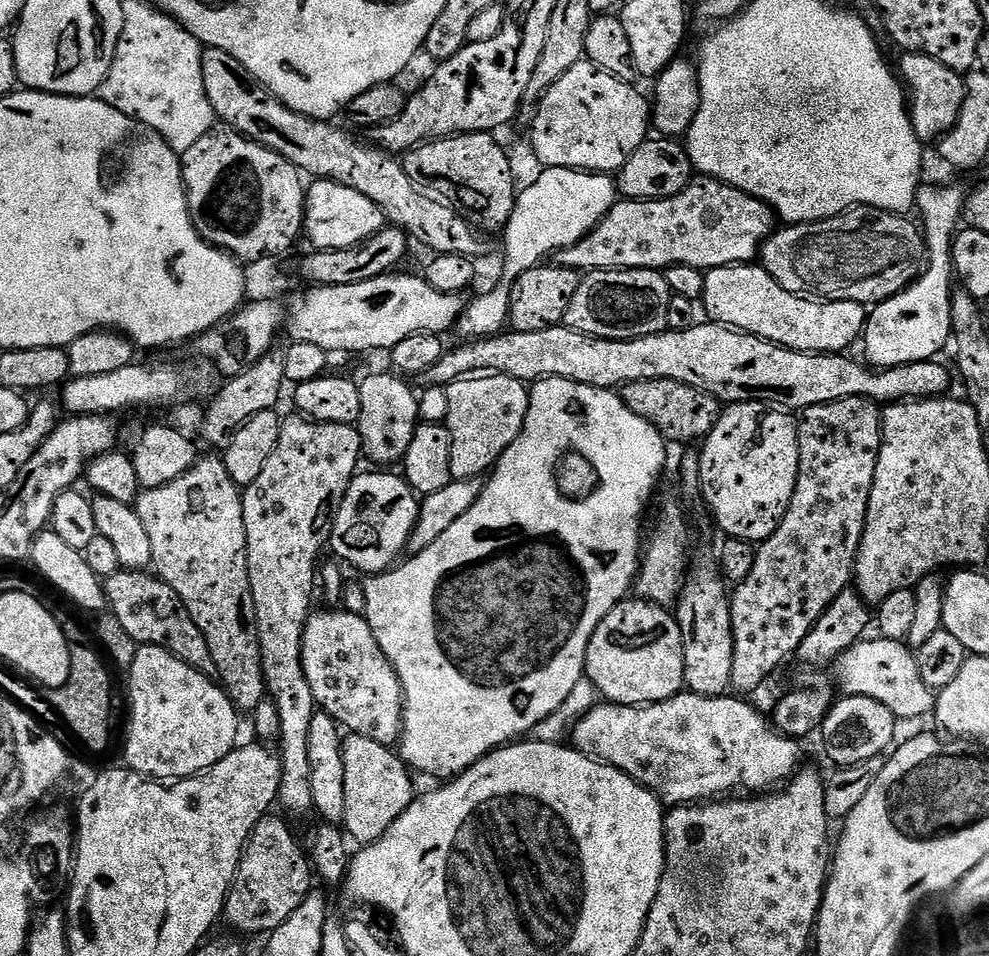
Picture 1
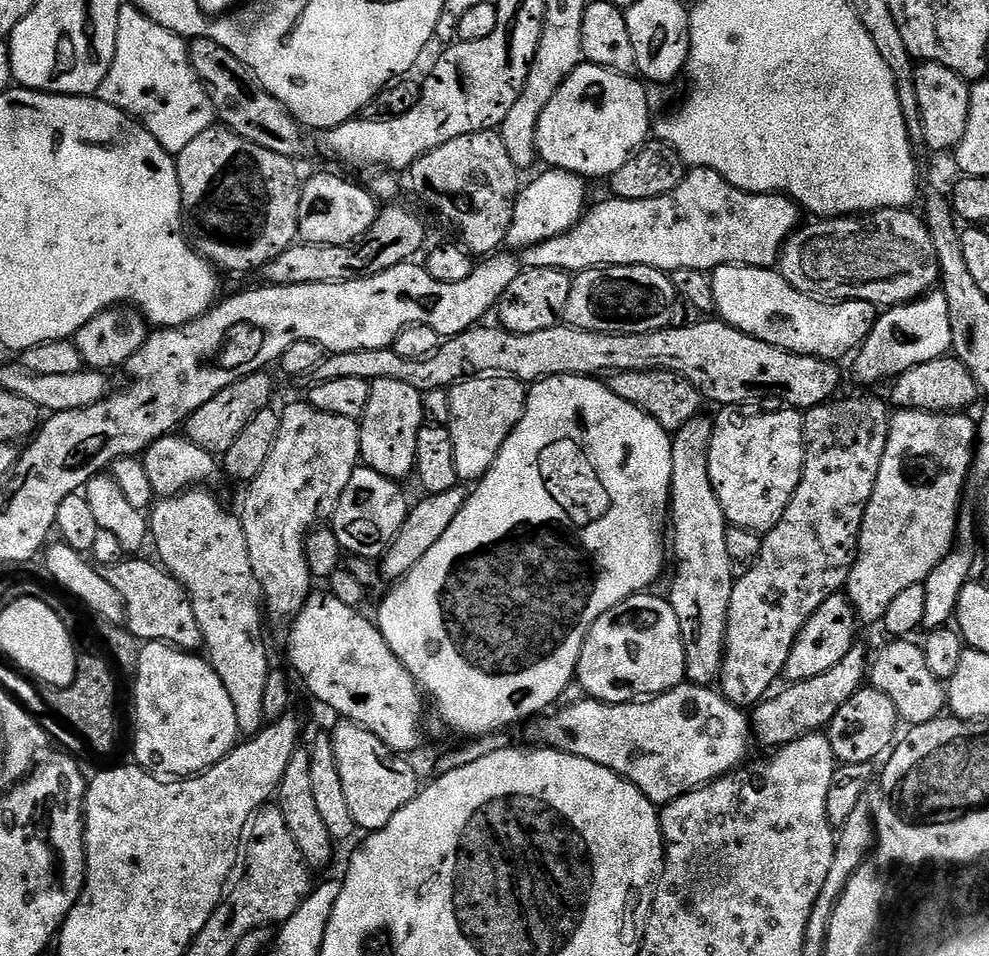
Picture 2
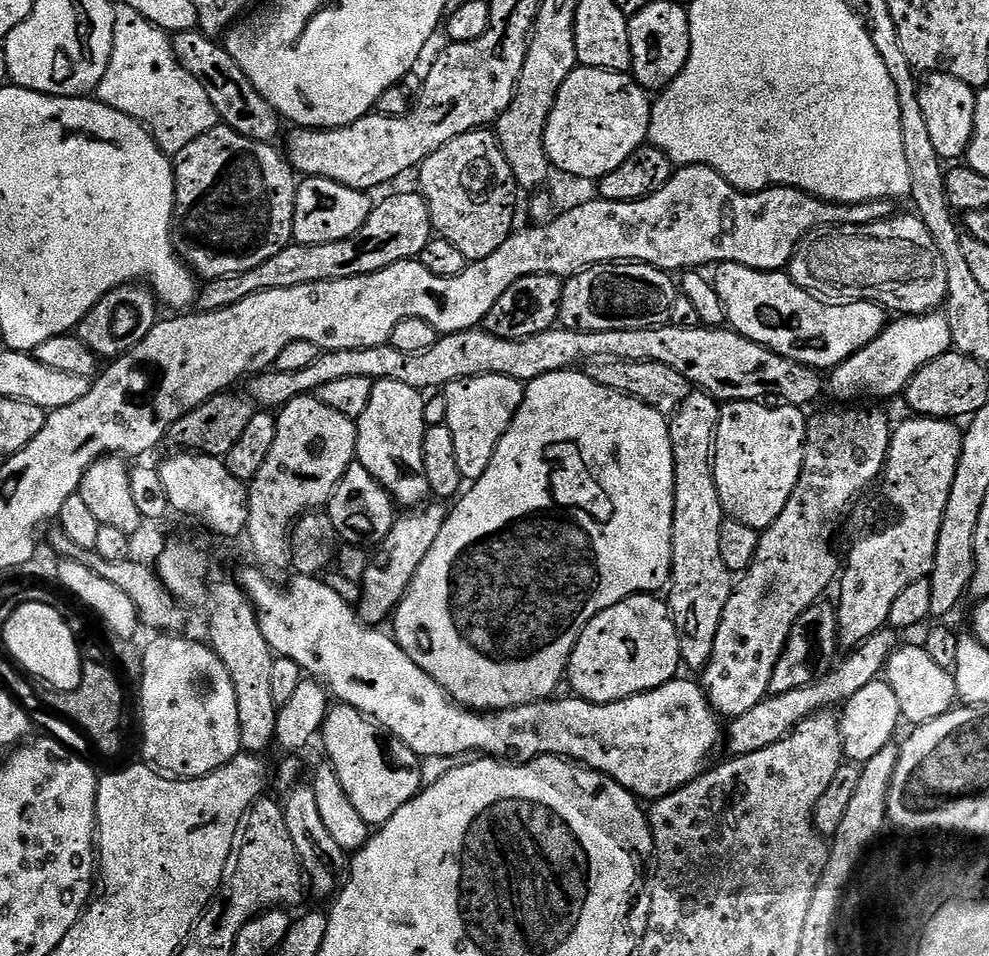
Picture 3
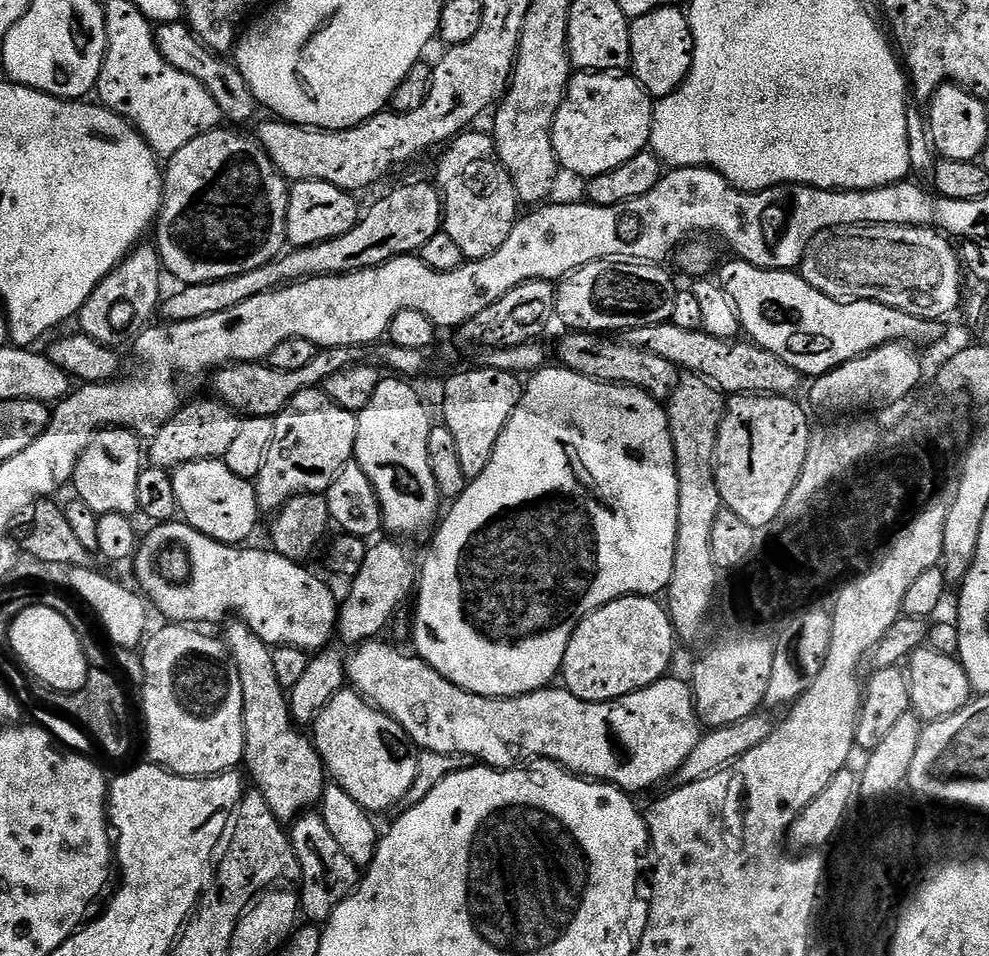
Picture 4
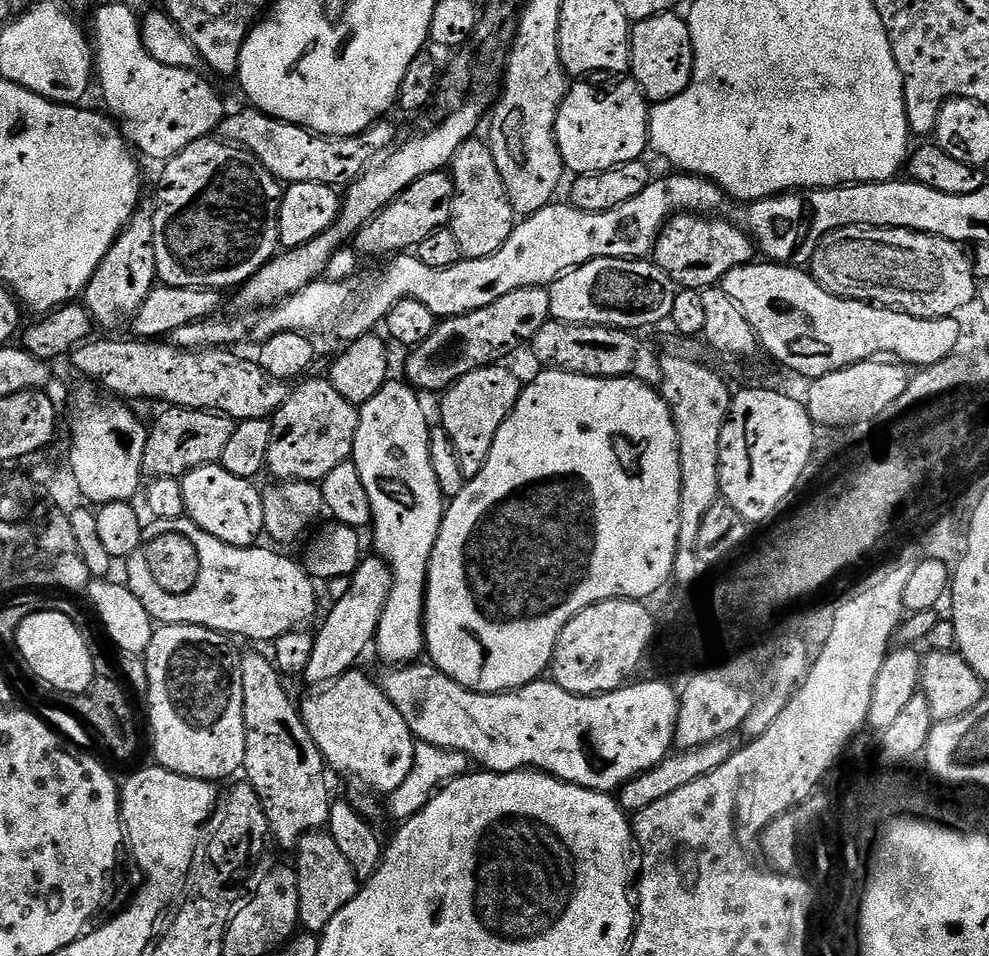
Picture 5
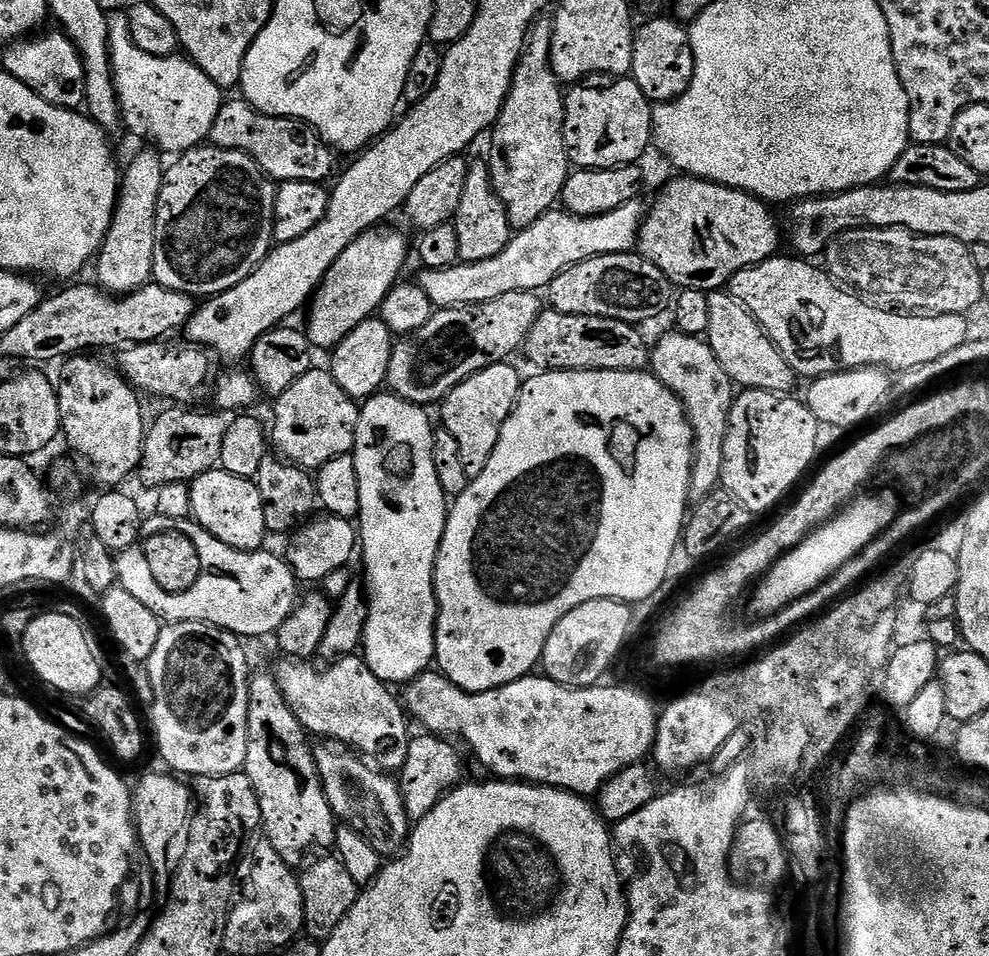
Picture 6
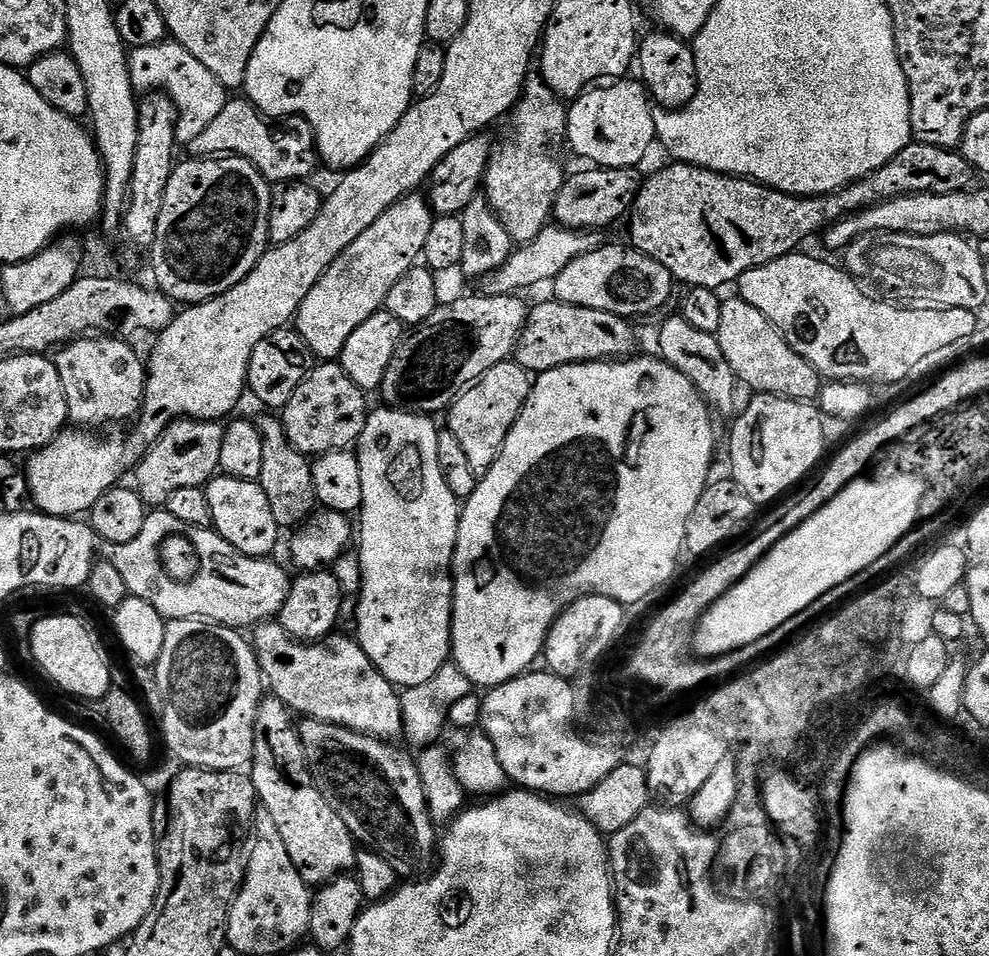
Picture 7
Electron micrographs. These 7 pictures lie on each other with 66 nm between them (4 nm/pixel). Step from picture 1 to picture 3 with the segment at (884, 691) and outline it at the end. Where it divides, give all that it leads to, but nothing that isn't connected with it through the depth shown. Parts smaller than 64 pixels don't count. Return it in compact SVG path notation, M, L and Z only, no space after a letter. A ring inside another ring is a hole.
M919 643L897 647L896 653L884 667L883 679L898 697L901 717L909 725L925 724L942 714L952 711L957 703L956 677L949 669L942 667Z

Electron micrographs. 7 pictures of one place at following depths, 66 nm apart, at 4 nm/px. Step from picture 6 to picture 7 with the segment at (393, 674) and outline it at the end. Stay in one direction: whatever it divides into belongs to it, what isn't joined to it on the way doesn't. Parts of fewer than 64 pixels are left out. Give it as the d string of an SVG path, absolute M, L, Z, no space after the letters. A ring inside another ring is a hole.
M380 406L380 409L369 411L368 421L362 430L358 447L355 449L358 458L358 466L362 478L362 502L358 519L358 540L360 536L360 552L358 552L360 566L360 590L356 604L356 632L354 639L360 643L366 658L370 658L377 670L386 677L397 689L413 688L422 686L438 674L444 665L449 663L452 651L452 577L449 569L452 566L452 555L456 552L456 538L458 536L458 526L460 525L460 514L462 511L461 501L446 486L446 478L442 474L442 466L438 466L438 425L435 419L424 414L415 412L401 412L398 408Z

